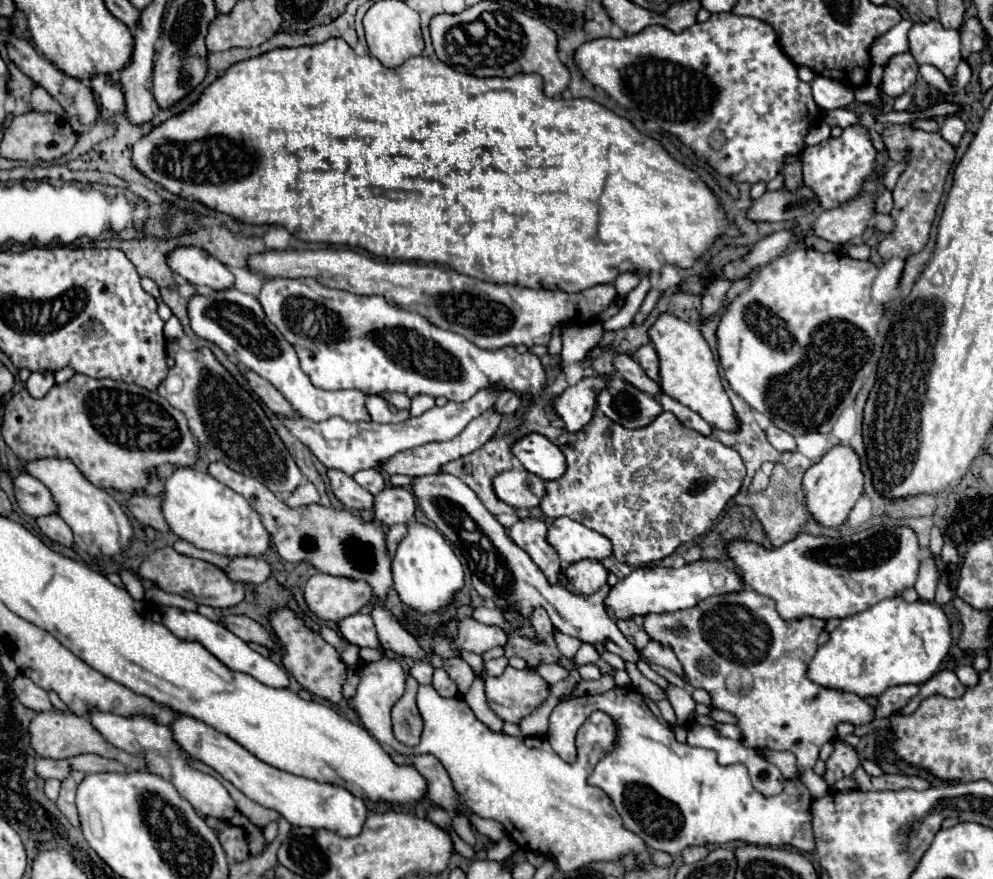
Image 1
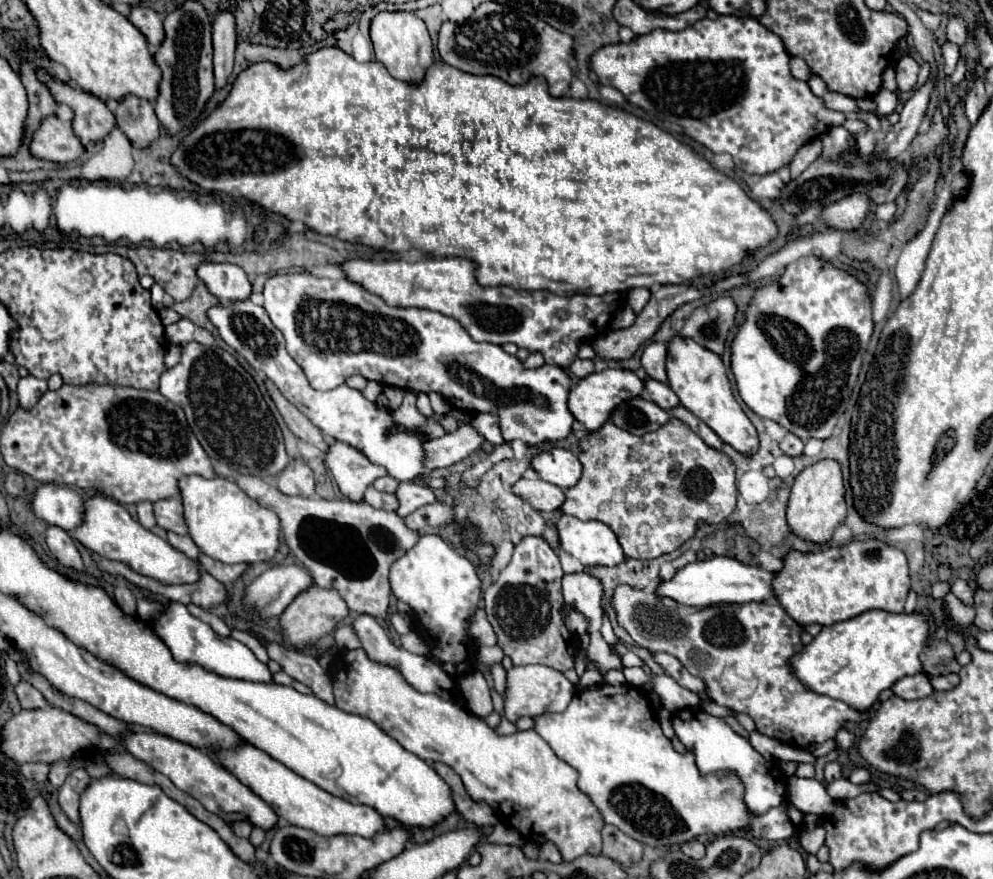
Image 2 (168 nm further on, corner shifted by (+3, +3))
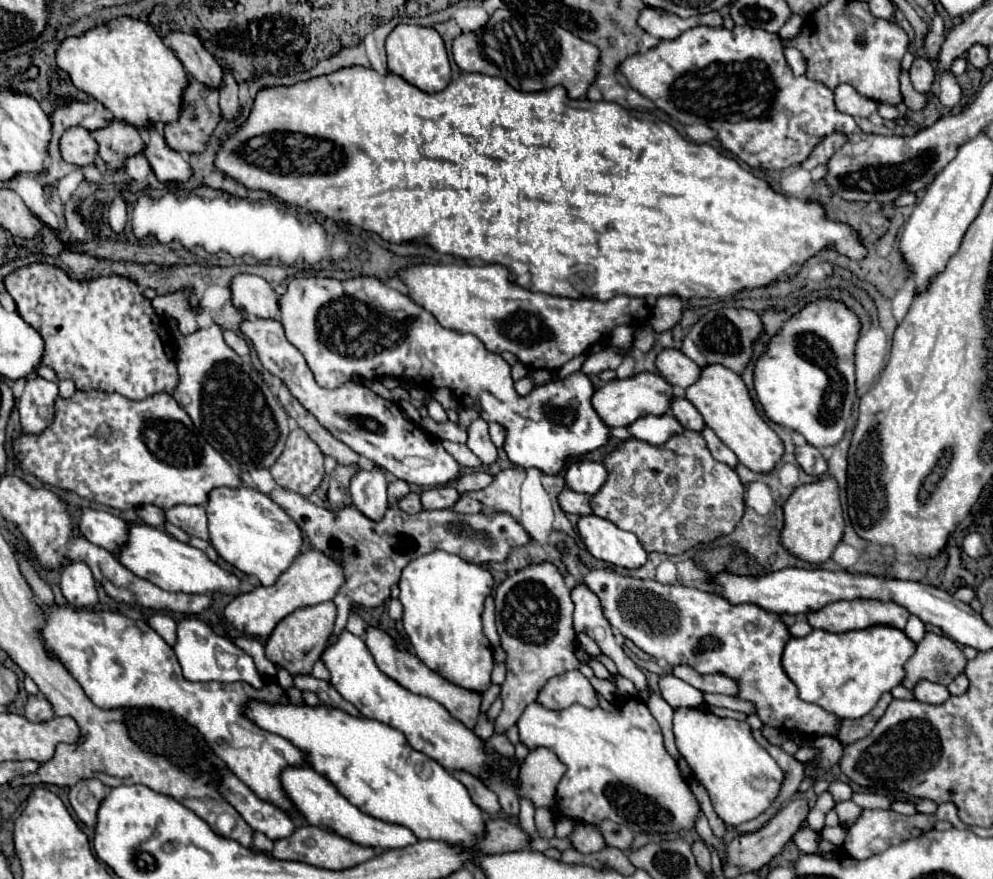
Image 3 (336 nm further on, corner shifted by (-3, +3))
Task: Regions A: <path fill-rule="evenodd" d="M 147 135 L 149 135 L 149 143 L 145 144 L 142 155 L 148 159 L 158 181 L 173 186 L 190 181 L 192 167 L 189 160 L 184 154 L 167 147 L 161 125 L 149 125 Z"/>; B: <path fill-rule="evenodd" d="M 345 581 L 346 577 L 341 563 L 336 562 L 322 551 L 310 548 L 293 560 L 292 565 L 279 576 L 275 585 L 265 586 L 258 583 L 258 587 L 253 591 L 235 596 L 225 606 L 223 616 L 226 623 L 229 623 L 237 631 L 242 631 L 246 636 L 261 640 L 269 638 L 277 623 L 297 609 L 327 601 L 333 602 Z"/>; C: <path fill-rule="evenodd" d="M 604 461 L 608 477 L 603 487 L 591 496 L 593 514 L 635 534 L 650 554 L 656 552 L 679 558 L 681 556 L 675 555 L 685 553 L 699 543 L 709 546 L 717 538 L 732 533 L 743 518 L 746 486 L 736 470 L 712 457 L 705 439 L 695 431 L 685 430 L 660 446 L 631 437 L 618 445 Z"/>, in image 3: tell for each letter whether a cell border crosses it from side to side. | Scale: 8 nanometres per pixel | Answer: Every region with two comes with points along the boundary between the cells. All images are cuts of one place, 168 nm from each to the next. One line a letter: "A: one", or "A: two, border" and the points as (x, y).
A: one
B: one
C: one

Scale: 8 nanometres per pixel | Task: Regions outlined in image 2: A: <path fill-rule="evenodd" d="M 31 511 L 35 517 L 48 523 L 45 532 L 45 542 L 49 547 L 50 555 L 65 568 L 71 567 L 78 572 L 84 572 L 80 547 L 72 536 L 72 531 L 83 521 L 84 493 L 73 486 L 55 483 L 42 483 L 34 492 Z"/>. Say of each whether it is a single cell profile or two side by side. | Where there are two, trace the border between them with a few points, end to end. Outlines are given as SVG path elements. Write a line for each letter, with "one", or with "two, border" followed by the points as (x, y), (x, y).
A: two, border (48, 525), (56, 524), (71, 532)

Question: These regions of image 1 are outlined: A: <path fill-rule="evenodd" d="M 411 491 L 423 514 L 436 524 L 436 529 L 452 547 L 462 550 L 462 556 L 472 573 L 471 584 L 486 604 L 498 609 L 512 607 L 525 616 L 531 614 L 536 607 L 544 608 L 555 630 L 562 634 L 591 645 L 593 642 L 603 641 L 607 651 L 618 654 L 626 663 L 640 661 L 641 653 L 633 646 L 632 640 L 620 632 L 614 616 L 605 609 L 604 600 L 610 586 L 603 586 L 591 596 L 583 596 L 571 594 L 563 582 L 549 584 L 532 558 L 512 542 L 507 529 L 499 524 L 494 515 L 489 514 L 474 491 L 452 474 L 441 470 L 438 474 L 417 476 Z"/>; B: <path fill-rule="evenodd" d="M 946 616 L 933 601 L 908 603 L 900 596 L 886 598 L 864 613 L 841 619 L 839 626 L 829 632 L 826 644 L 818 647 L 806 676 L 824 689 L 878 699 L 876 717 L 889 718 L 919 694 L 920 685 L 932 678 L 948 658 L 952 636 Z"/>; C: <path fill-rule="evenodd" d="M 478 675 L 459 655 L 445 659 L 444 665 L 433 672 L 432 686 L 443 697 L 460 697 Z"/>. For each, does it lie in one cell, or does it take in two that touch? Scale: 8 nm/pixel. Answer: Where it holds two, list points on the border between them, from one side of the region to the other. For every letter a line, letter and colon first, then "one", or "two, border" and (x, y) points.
A: one
B: two, border (919, 685), (915, 683), (892, 685), (878, 698)
C: two, border (440, 667), (457, 687), (460, 695)

